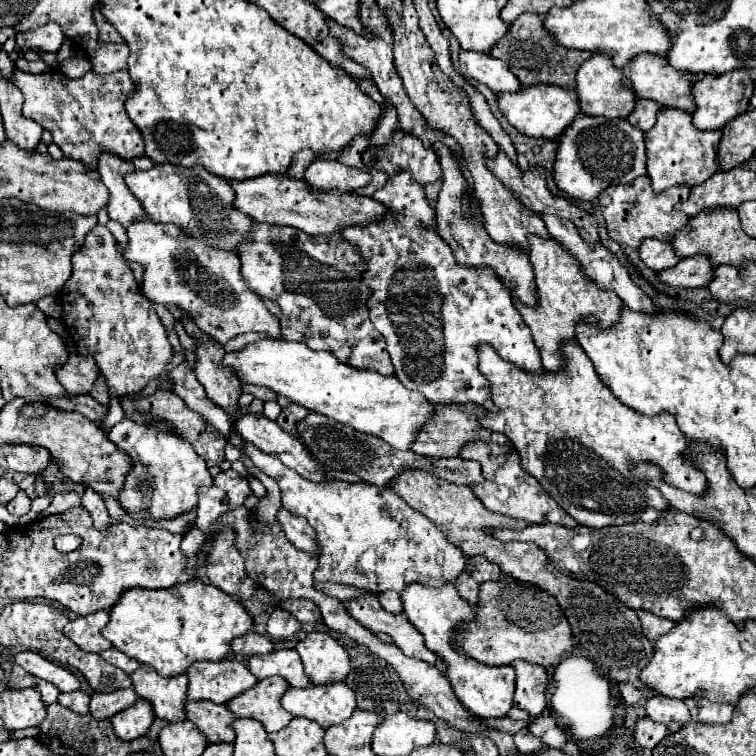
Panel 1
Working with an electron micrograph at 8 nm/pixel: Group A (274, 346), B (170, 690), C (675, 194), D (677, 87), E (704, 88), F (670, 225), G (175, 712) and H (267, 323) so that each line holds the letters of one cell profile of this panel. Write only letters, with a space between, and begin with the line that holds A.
A
B G
C F
D
E
H

